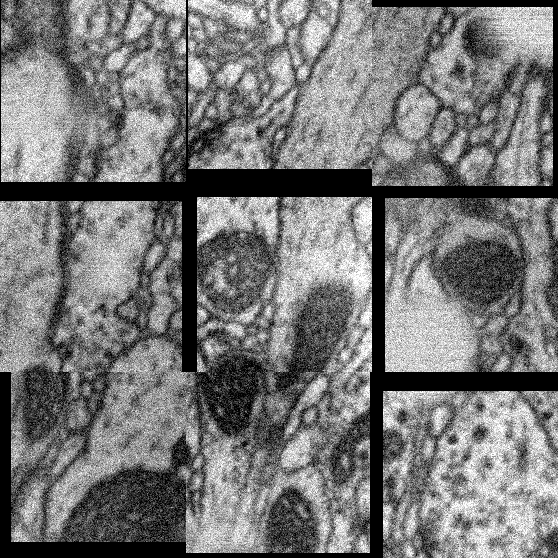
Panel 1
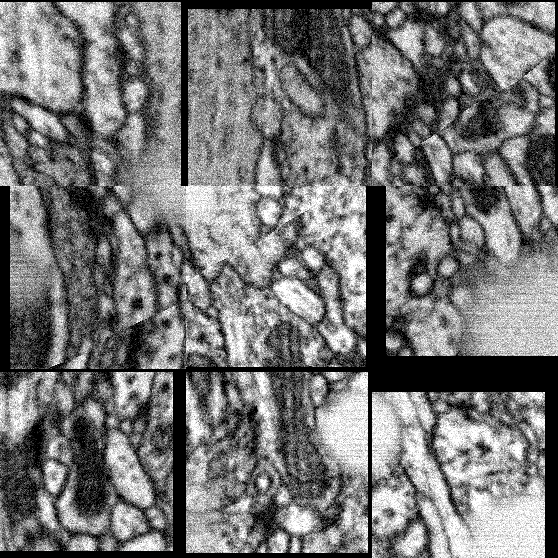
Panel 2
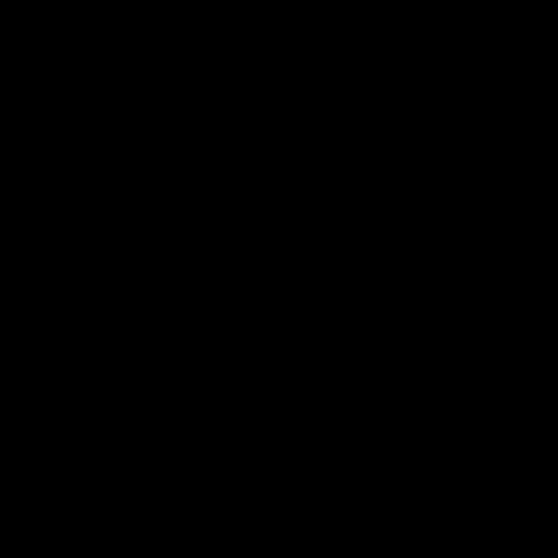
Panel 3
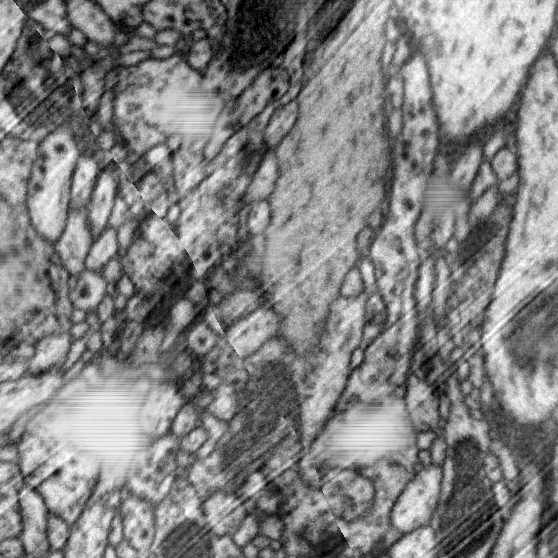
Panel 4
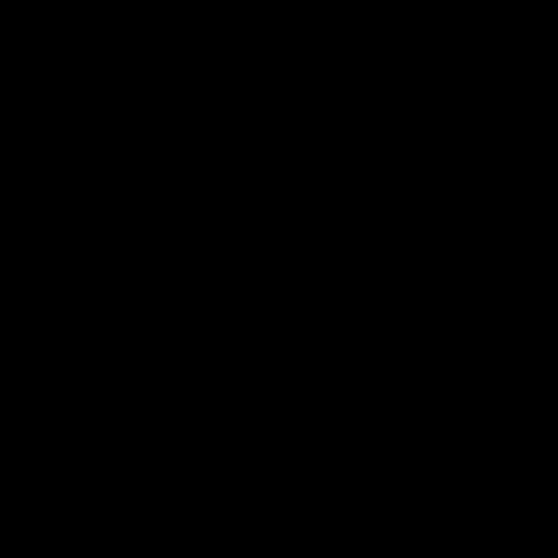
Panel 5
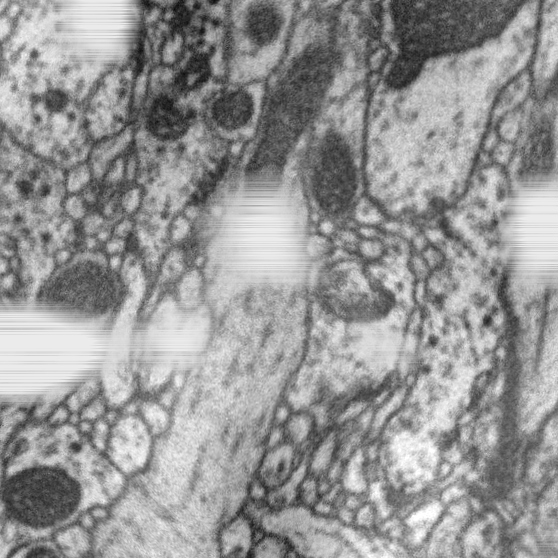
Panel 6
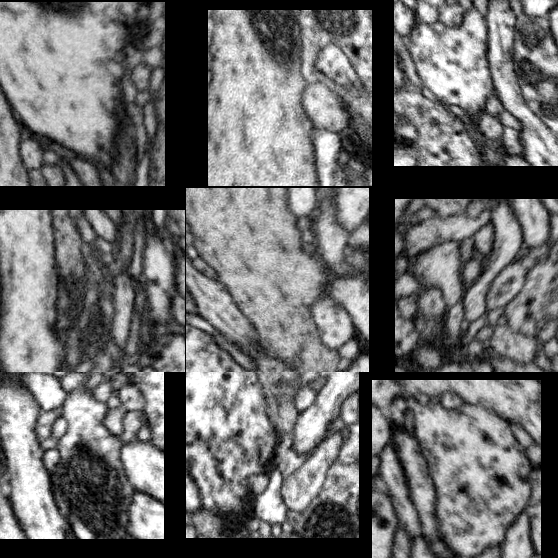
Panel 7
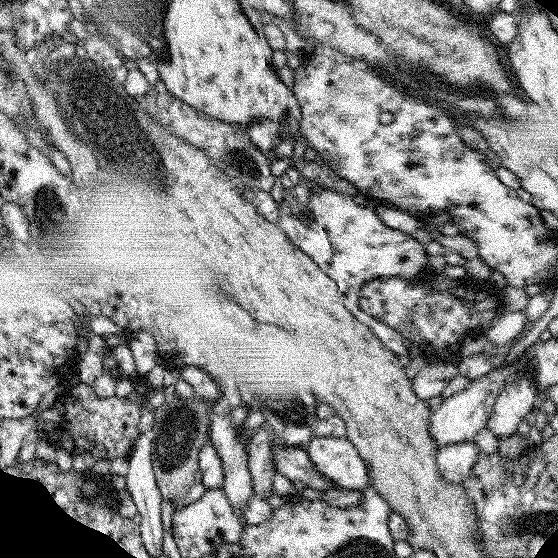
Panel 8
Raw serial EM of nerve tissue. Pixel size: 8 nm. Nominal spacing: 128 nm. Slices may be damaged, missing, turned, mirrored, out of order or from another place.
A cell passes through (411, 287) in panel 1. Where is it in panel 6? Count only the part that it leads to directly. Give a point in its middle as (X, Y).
(117, 383)

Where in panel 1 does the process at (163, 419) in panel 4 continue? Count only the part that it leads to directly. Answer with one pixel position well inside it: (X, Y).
(416, 112)

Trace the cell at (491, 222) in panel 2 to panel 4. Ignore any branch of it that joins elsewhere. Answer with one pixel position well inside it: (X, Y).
(77, 239)

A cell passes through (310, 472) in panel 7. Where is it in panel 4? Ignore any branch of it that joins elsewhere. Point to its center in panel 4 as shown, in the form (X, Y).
(223, 512)

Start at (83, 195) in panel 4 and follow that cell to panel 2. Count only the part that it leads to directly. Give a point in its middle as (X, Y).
(469, 167)

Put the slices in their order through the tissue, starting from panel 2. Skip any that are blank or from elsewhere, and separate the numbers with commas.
2, 4, 7, 8, 6, 1

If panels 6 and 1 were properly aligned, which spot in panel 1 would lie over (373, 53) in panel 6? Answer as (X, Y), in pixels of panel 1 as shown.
(192, 484)

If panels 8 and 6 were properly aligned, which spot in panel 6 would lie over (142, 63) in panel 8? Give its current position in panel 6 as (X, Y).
(385, 50)

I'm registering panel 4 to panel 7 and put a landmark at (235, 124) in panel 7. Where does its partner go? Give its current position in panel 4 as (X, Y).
(345, 132)

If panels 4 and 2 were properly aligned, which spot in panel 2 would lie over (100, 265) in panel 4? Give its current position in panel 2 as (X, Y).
(481, 238)

